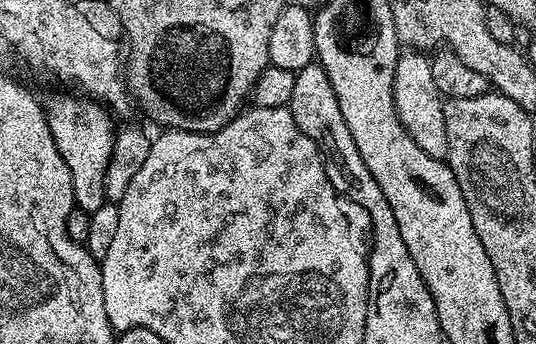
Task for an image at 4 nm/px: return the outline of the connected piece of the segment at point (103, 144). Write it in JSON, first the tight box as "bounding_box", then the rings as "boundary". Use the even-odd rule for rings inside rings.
{"bounding_box":[46,92,118,214],"boundary":[[[64,92],[54,93],[46,100],[46,115],[50,134],[54,134],[54,142],[58,146],[58,154],[62,154],[70,170],[74,190],[73,205],[90,214],[103,204],[109,203],[106,194],[106,172],[118,128],[112,125],[113,113],[103,103],[83,94],[72,95],[76,96],[67,96]]]}

